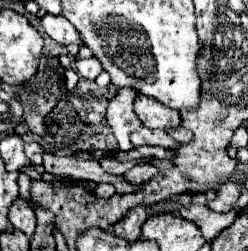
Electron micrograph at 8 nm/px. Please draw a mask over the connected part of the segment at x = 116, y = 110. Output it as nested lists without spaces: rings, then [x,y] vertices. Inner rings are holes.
[[[120,88],[118,94],[108,102],[108,110],[106,110],[106,120],[108,120],[110,128],[114,130],[120,150],[124,150],[124,152],[134,148],[130,142],[130,134],[142,126],[138,114],[134,112],[136,98],[138,98],[138,90]]]

